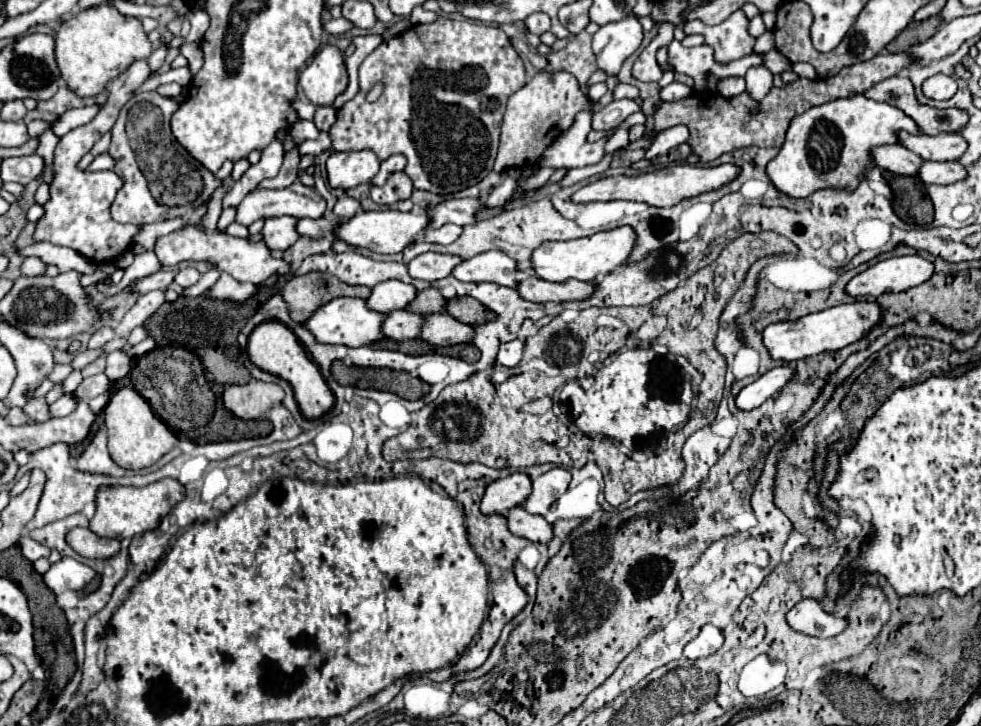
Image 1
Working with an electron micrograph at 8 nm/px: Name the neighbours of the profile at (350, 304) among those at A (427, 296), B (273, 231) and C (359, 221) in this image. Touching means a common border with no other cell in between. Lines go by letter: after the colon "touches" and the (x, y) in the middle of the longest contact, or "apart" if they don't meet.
A: apart
B: apart
C: apart

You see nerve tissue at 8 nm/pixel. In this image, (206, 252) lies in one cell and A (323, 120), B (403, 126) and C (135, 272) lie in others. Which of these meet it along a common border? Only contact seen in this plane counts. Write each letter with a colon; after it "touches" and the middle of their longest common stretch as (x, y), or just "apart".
A: apart
B: apart
C: touches (158, 258)

